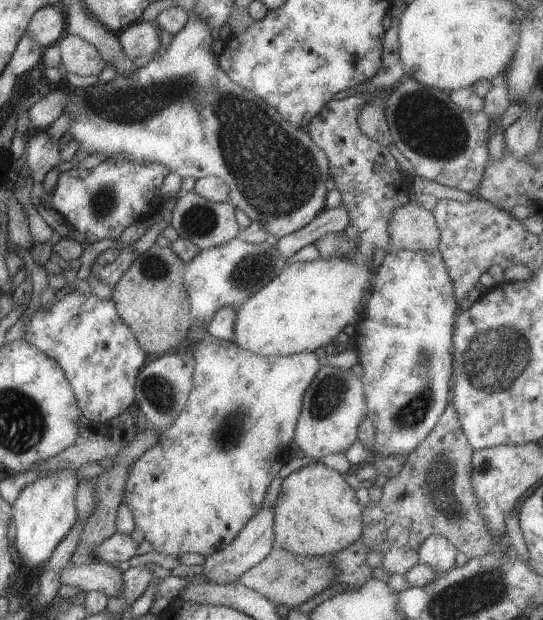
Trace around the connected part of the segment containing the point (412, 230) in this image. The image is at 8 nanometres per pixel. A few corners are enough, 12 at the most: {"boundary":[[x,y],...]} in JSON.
{"boundary":[[415,203],[391,212],[394,249],[433,251],[433,212]]}

